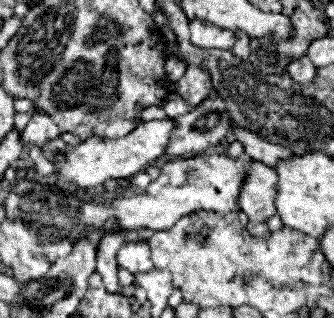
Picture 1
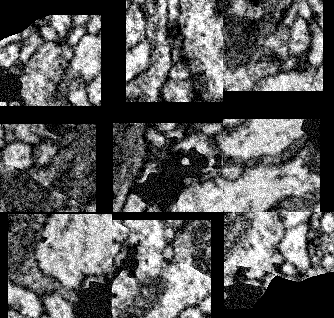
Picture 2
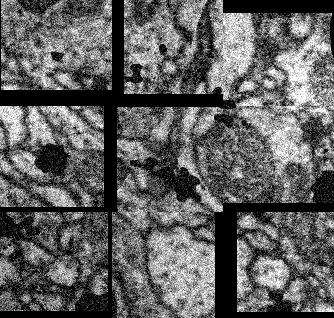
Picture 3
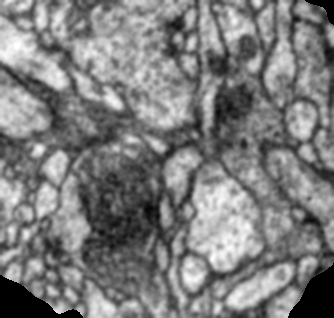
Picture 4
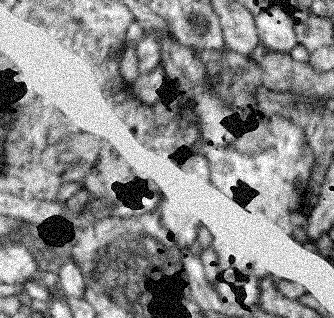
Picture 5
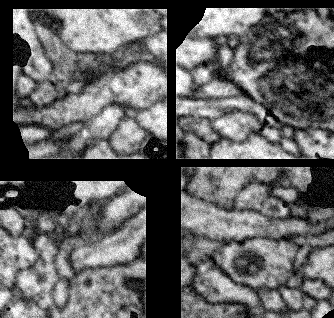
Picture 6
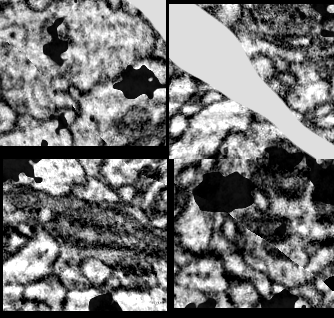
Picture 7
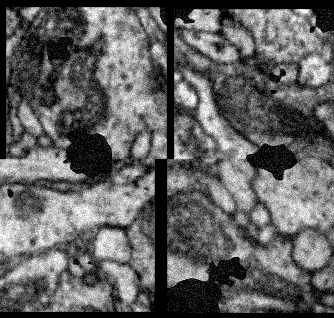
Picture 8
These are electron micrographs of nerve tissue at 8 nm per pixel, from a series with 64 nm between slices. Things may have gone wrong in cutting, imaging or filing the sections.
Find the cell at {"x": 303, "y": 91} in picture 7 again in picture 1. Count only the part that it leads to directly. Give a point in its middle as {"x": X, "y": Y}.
{"x": 41, "y": 129}

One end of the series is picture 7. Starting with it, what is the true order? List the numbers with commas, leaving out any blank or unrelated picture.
7, 1, 2, 8, 3, 4, 5, 6

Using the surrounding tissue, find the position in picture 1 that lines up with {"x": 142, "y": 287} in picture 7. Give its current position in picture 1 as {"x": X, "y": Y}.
{"x": 269, "y": 44}

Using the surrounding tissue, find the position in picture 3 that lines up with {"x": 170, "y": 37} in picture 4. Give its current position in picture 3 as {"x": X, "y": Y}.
{"x": 91, "y": 71}

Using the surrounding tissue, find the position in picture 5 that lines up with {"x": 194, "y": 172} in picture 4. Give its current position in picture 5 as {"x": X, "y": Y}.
{"x": 215, "y": 176}

